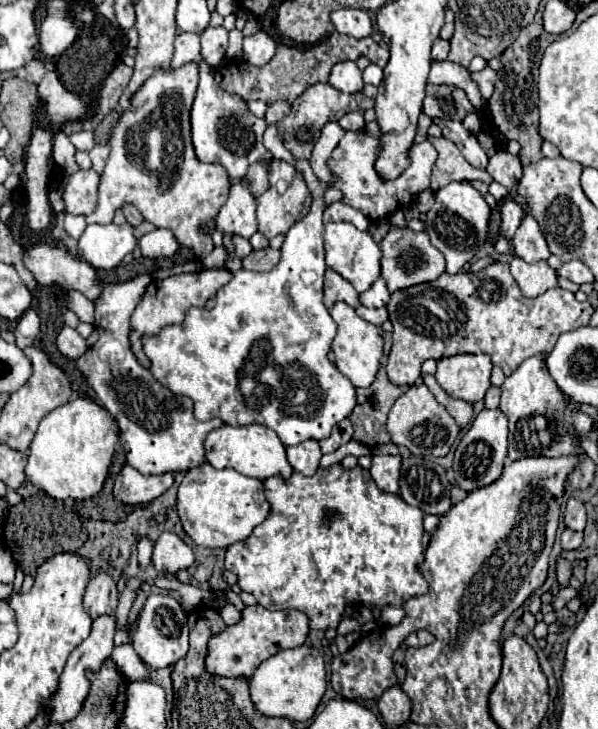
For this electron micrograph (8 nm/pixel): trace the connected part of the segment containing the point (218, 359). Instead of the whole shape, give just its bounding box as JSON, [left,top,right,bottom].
[142,125,356,446]

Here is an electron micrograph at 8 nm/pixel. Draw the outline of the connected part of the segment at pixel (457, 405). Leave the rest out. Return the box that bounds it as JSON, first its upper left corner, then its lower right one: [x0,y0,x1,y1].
[422,374,472,428]

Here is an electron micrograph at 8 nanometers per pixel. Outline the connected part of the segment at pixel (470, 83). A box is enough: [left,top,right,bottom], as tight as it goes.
[428,62,482,112]

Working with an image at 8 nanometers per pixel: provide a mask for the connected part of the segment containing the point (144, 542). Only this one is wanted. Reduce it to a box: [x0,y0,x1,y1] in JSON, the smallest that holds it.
[136,538,152,570]

